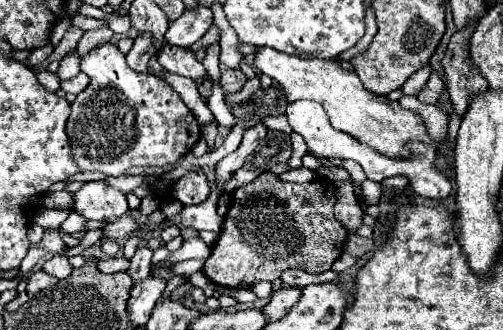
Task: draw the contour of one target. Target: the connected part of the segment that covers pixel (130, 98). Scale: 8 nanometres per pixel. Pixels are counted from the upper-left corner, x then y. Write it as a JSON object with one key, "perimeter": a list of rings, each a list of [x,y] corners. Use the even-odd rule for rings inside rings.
{"perimeter":[[[99,44],[81,58],[81,72],[89,76],[89,86],[71,104],[71,116],[67,122],[67,134],[73,148],[73,158],[81,172],[103,170],[109,176],[121,176],[133,166],[173,166],[185,156],[201,136],[199,124],[193,112],[183,104],[181,96],[157,76],[137,74],[125,62],[125,54],[115,44]]]}

